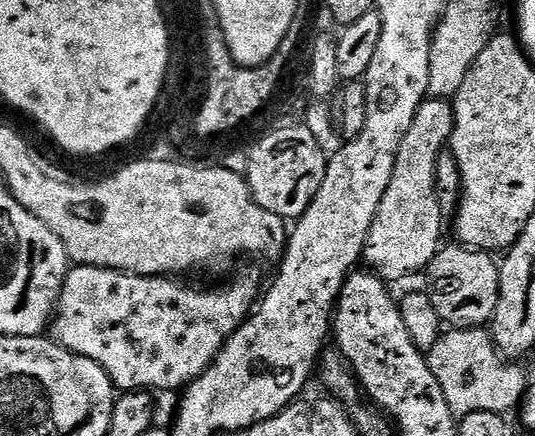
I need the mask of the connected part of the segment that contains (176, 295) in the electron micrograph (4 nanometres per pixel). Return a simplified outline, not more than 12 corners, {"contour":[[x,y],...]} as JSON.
{"contour":[[76,264],[50,334],[117,391],[179,391],[261,294]]}

